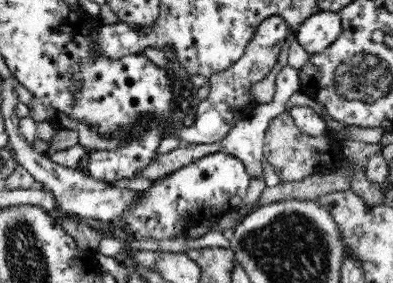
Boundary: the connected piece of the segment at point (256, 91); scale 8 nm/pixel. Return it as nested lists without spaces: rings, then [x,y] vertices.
[[[291,25],[287,27],[285,42],[283,43],[281,53],[278,54],[279,60],[271,67],[271,70],[266,74],[265,78],[259,82],[248,86],[248,94],[250,94],[258,104],[268,103],[273,100],[275,92],[275,81],[279,71],[287,65],[287,54],[291,42],[296,40],[296,32],[291,29]]]

